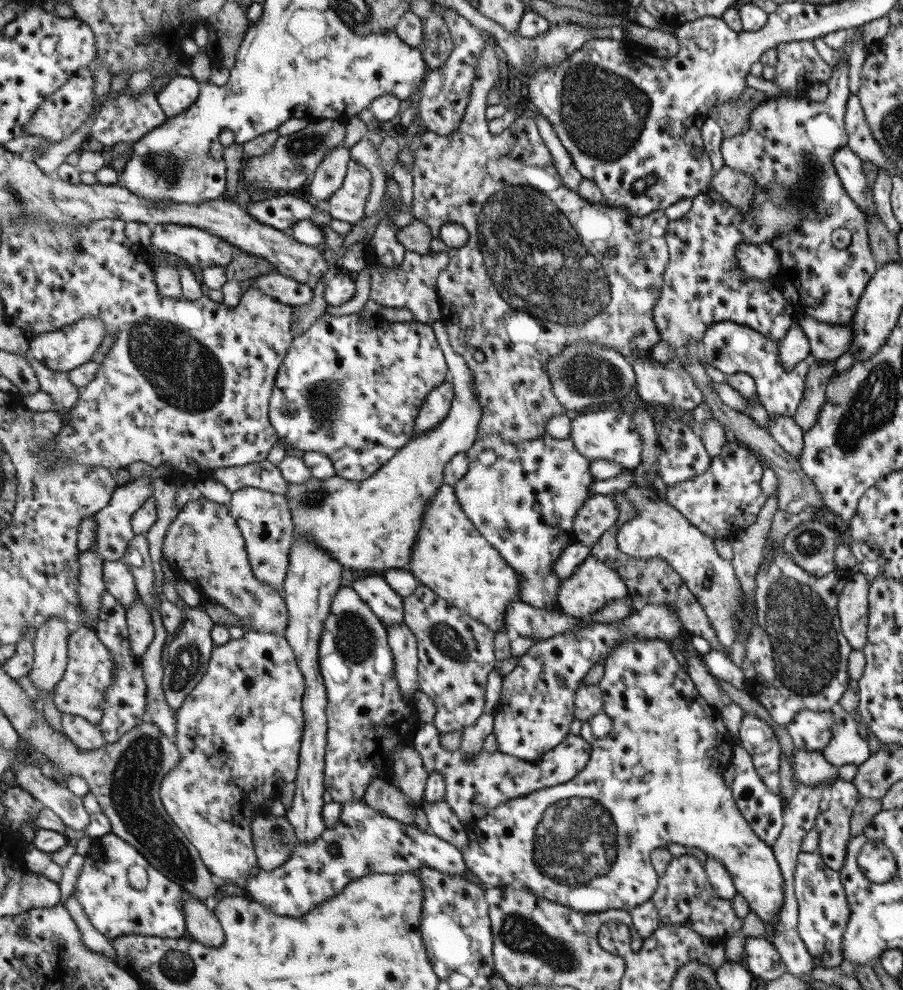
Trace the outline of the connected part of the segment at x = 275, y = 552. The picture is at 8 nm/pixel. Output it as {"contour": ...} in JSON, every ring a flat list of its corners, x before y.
{"contour":[[249,486,235,491,228,507,230,513,237,518,239,528,242,528,242,536,246,538,246,551,255,576,274,586,284,596,290,568,290,552,296,534,294,512,287,496]]}

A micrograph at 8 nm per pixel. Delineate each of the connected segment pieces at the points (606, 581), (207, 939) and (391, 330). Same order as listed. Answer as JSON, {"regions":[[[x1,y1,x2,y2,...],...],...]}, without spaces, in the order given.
{"regions":[[[589,554,569,578,560,580,560,587,556,592,556,604,557,609,567,616,586,618,603,608,608,602,626,598,626,596,628,592,619,575]],[[185,892,184,909,188,932,195,941,211,948,219,948,226,943,226,932,222,921,218,919,217,912,210,903]],[[325,312,308,331,295,338,294,343,291,343,289,347,282,367,279,369,278,379,275,381,275,388,271,396,270,419,280,440,286,440,291,447,303,450,305,453,311,451,325,453,335,463,337,475,347,480,362,481,371,478,413,440,414,426,423,404,426,404,426,399,435,388,446,382,450,368,446,361,446,353,443,352,435,332,435,328,431,327,431,324,417,322,417,320,391,322,380,315,360,316,355,313,347,316,335,316]]]}

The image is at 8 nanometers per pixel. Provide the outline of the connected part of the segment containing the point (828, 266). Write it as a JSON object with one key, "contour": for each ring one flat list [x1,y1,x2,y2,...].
{"contour":[[842,51,840,53,840,60,831,68,832,76,826,82,828,94,825,100,814,102,783,96,770,98,759,103,750,112,748,127,743,133,729,138,722,137,720,144,724,165,731,170,750,174,755,186,754,193,757,188,777,188,784,200,795,206,794,210,798,214,797,228,787,231,787,234,777,235,770,245,777,251,781,269,787,271,789,282,797,292,799,304,804,308,803,314,813,317,815,322,829,326,843,326,851,321,855,305,877,268,869,250,865,216,843,190,831,160,838,148,847,146,844,110,850,92,847,78,849,64,846,54]]}

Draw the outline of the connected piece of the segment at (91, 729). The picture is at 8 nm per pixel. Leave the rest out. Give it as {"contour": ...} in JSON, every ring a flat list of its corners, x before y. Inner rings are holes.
{"contour":[[62,715,63,732,81,752,95,752,107,744,100,725,94,725,82,716]]}

